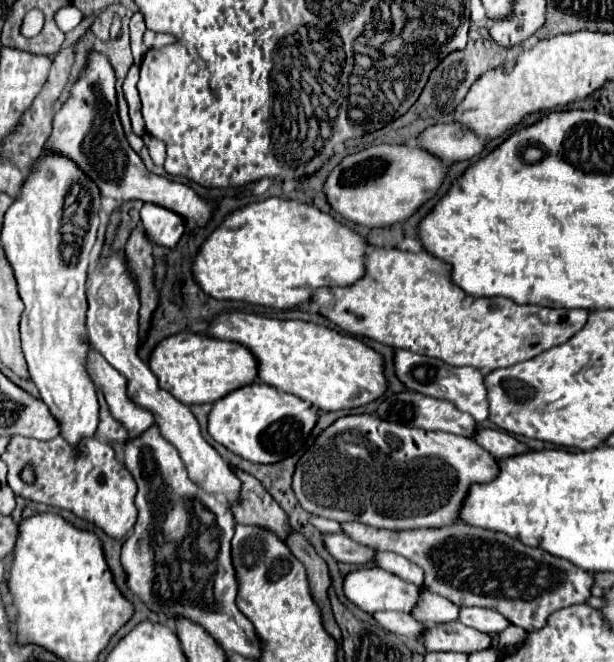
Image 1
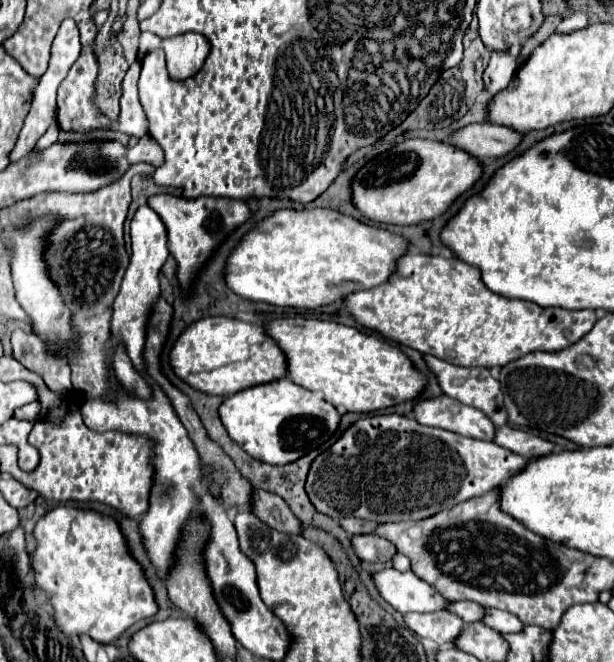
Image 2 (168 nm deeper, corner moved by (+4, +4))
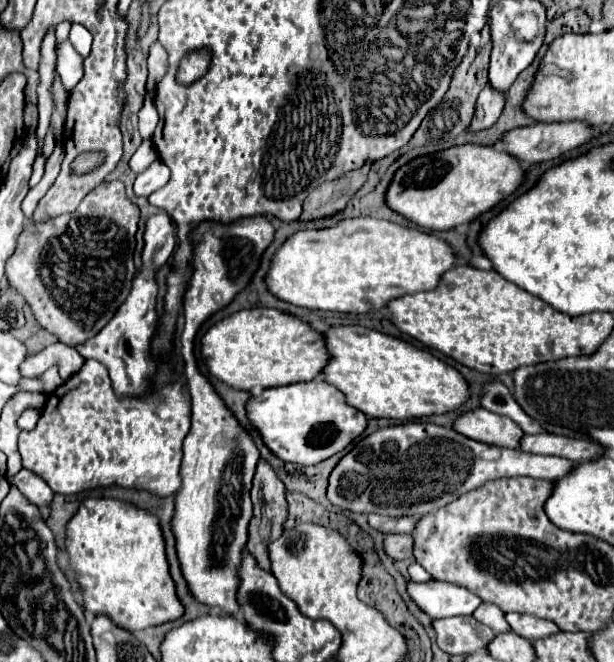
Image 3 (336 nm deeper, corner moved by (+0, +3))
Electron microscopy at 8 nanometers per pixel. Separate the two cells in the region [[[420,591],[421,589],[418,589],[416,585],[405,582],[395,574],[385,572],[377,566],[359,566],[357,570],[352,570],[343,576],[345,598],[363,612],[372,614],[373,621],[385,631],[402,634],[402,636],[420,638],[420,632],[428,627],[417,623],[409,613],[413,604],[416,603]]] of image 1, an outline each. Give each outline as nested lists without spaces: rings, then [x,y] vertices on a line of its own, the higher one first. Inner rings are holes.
[[[359,566],[343,576],[343,594],[345,598],[355,604],[358,609],[372,614],[378,611],[401,611],[409,613],[420,595],[421,589],[416,585],[401,580],[390,572],[385,572],[377,566]]]
[[[378,611],[372,613],[372,617],[373,621],[384,628],[385,631],[402,634],[402,636],[420,638],[420,632],[428,627],[413,620],[410,613],[401,611]]]

